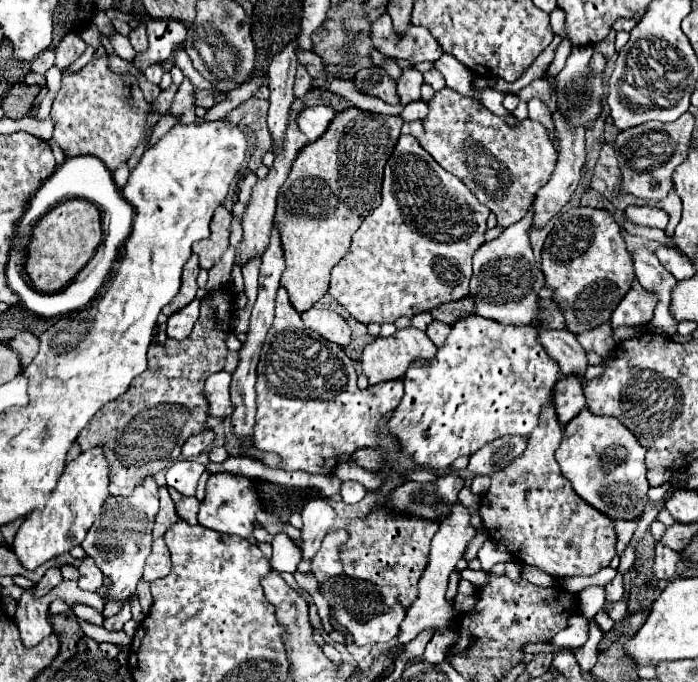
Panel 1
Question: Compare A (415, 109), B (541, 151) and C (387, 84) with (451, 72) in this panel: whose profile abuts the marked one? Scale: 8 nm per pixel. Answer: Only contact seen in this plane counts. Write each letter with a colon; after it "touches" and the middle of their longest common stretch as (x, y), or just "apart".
A: apart
B: touches (462, 95)
C: apart

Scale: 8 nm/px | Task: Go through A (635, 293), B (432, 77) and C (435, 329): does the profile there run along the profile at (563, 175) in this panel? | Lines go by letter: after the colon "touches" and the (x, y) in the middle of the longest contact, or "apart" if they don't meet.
A: apart
B: apart
C: apart

